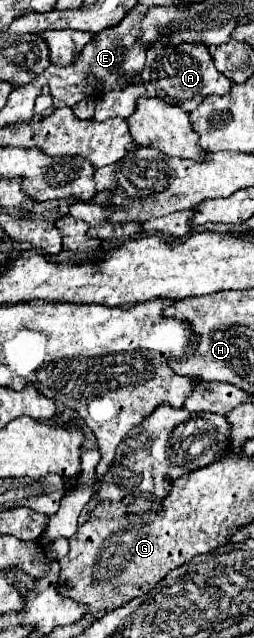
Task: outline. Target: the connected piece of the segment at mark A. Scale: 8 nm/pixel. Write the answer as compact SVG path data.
M199 45L161 47L155 53L155 59L151 63L151 81L149 83L153 85L159 99L181 107L187 113L191 113L205 97L227 95L231 91L231 81L215 69L207 47L199 47Z

